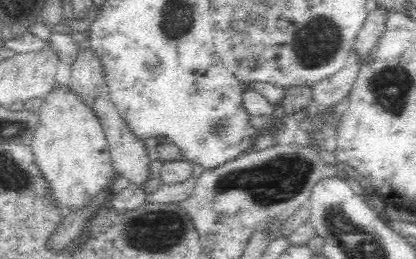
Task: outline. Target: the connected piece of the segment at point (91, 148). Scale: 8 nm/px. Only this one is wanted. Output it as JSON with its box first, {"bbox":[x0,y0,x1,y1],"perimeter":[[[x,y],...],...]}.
{"bbox":[30,83,117,215],"perimeter":[[[69,83],[57,84],[55,89],[41,98],[43,103],[30,148],[35,162],[50,183],[53,198],[63,206],[61,213],[67,215],[74,207],[82,206],[91,196],[112,183],[117,174],[99,116]]]}

